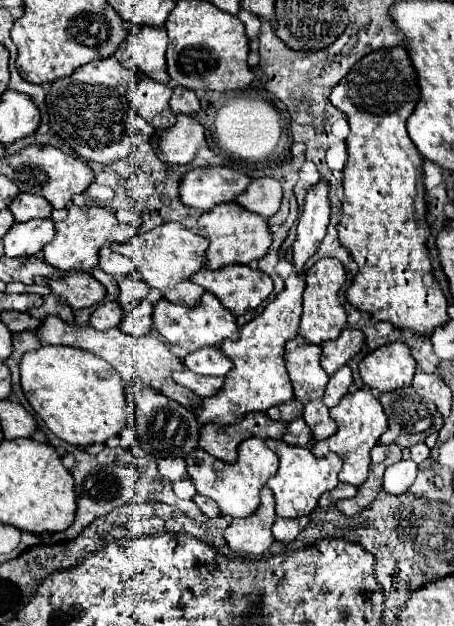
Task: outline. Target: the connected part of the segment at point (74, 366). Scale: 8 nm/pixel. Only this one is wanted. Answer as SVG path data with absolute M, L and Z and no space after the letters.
M42 345L28 351L20 361L20 383L36 415L58 439L70 445L86 447L104 443L126 425L130 411L124 381L110 363L90 351L58 345Z

